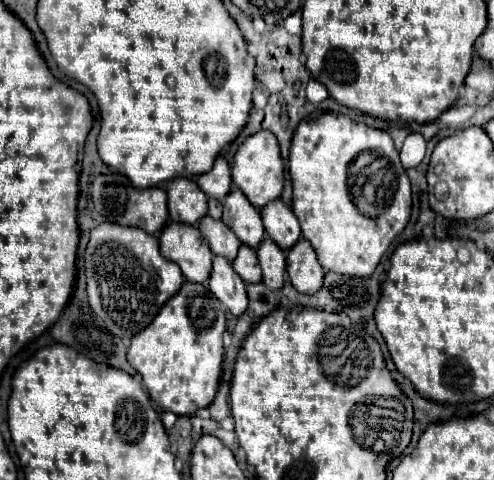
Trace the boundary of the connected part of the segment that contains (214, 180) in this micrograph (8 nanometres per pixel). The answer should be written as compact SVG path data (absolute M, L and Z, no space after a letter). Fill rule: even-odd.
M218 156L212 170L198 176L198 186L200 190L210 196L210 198L216 198L216 200L224 200L224 196L230 192L232 188L232 178L230 178L230 166L228 162Z

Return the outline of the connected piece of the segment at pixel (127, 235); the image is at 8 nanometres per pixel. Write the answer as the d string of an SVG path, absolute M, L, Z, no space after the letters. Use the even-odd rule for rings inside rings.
M118 224L96 226L90 232L84 258L90 308L106 322L112 334L122 338L132 338L144 330L184 284L180 268L160 254L158 238L140 232L140 228L124 228Z

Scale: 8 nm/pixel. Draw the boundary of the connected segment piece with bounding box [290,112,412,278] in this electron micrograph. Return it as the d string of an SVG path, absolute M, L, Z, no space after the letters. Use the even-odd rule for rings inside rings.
M332 112L318 116L314 122L302 120L290 146L290 176L294 188L292 210L300 220L302 238L312 244L322 268L326 272L366 278L376 270L390 242L406 228L412 200L392 200L376 218L358 212L348 194L348 164L360 152L382 152L392 164L400 162L394 142L384 130L370 128L362 122L356 124L348 116Z

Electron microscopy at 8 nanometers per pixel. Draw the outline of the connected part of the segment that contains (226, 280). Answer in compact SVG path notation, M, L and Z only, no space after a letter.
M214 256L214 268L208 280L210 292L234 314L242 316L246 306L248 306L248 296L246 296L246 284L236 276L232 264L224 260L222 256Z

